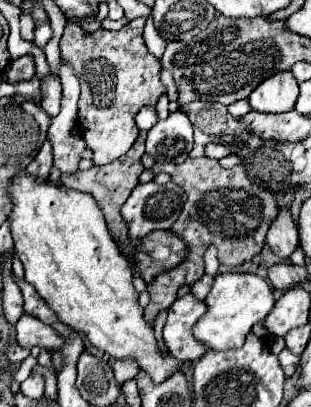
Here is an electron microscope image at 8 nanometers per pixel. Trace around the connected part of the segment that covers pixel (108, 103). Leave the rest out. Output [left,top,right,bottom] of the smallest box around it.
[60,19,166,165]

